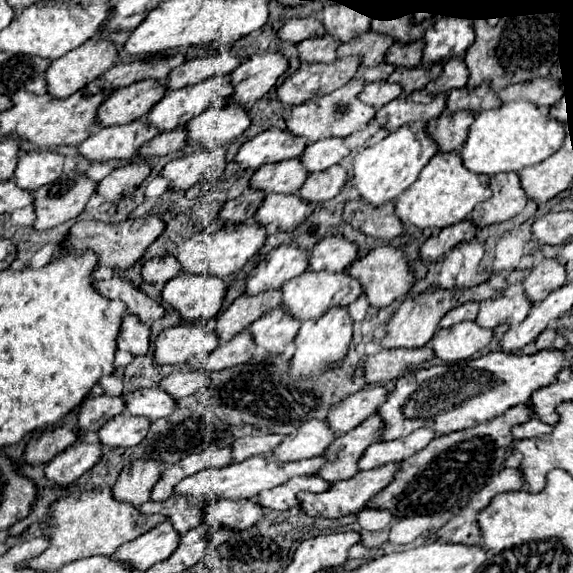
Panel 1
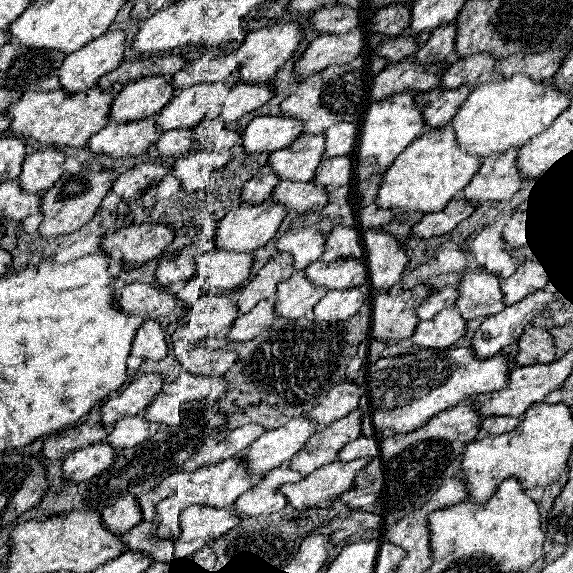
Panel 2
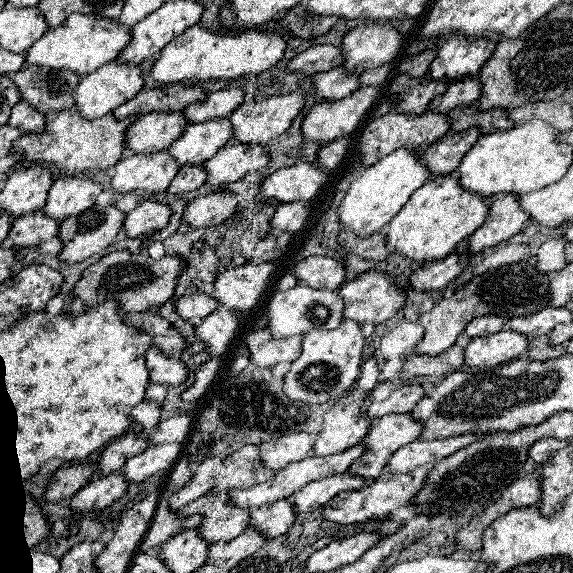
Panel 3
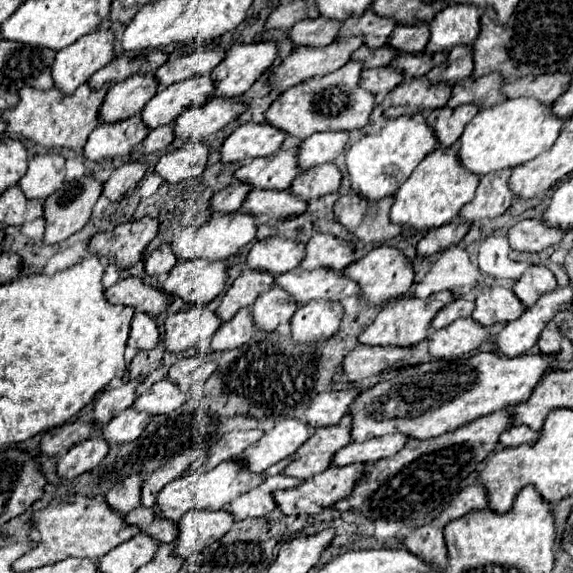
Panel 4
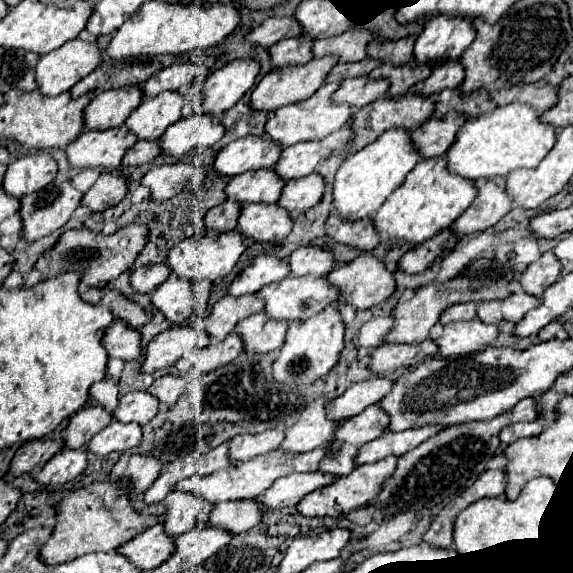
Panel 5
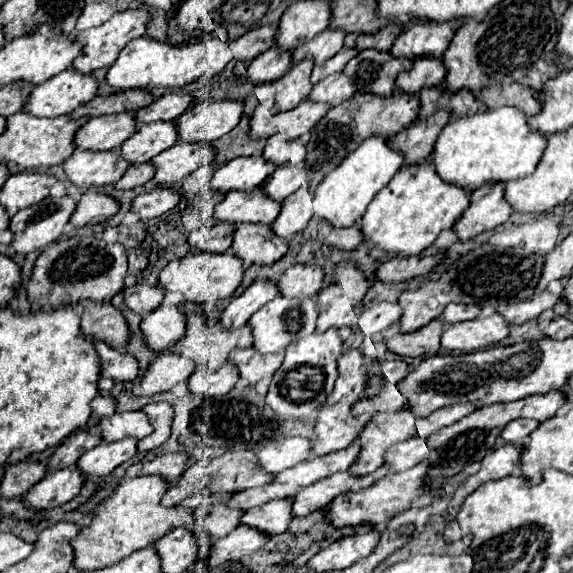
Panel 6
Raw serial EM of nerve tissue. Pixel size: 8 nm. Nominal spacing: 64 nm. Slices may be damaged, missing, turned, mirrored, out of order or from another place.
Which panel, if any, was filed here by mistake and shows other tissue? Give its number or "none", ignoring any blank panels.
none

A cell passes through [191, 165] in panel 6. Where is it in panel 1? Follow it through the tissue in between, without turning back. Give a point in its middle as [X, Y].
[215, 126]

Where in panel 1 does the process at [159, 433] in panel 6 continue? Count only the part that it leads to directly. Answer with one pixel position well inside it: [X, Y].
[181, 384]

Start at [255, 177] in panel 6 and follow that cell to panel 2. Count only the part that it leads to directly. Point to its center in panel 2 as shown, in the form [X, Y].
[267, 135]

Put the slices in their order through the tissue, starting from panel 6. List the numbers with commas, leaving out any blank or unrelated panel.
6, 3, 5, 1, 4, 2

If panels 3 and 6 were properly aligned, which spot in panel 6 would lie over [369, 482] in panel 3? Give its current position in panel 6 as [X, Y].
[355, 488]

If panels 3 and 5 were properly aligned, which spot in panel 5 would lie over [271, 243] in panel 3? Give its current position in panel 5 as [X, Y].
[216, 219]

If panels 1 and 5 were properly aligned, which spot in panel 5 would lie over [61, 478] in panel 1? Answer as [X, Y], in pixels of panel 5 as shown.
[54, 478]

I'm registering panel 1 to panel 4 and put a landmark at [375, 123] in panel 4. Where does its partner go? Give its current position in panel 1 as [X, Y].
[382, 127]

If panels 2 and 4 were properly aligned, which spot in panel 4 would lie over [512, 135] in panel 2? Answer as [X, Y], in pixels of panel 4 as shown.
[515, 149]

